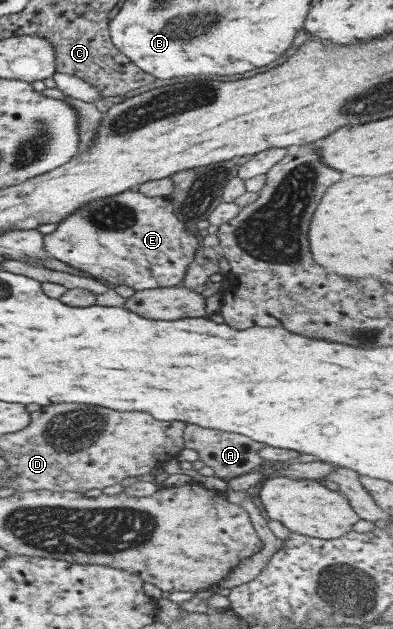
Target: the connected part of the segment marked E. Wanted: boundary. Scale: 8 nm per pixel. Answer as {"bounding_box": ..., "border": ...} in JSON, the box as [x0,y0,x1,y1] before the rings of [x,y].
{"bounding_box":[43,190,201,291],"border":[[[125,190],[107,198],[89,202],[71,218],[61,218],[55,230],[43,236],[43,250],[47,256],[65,262],[91,275],[113,284],[129,286],[134,291],[179,285],[189,263],[201,244],[196,233],[189,233],[187,227],[173,213],[166,197],[147,197],[137,190]]]}

